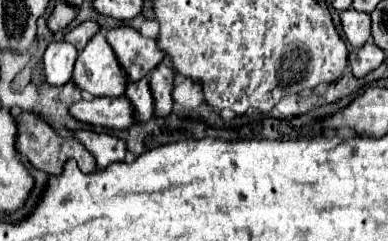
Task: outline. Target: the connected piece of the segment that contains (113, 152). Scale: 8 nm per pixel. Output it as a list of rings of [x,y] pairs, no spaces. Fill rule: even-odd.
[[[74,130],[70,134],[76,136],[90,150],[90,154],[96,158],[96,164],[100,170],[112,162],[122,162],[126,156],[126,144],[124,144],[124,140],[120,140],[116,136],[98,134],[92,130]]]

